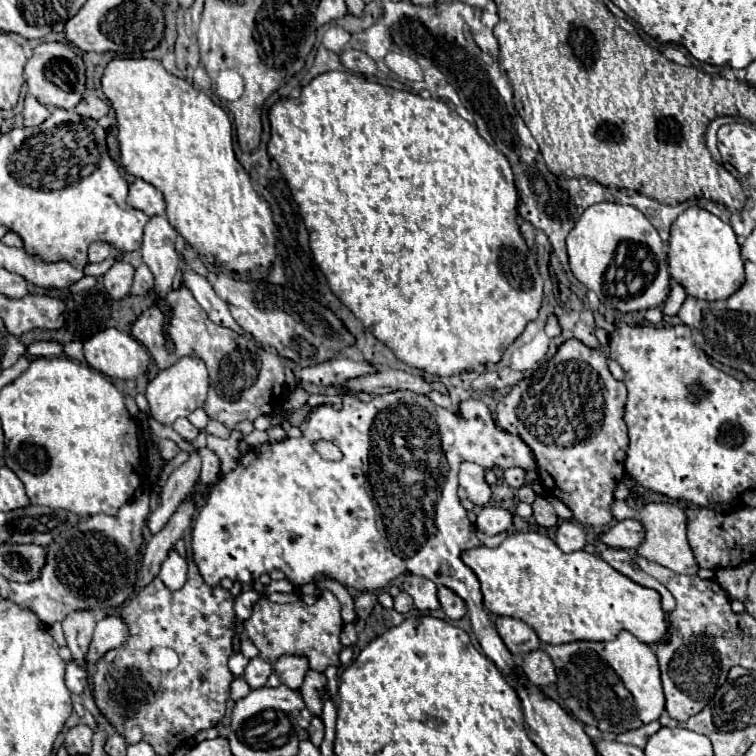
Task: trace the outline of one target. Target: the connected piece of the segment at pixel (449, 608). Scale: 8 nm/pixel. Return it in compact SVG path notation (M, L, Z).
M438 588L438 600L440 600L440 606L442 610L446 612L446 616L450 620L460 620L464 614L466 614L466 606L464 606L464 600L458 598L452 590L448 588Z

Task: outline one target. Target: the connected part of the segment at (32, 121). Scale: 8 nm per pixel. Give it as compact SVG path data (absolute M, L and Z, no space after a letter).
M28 94L24 100L22 116L24 116L24 126L40 126L50 116L50 110Z

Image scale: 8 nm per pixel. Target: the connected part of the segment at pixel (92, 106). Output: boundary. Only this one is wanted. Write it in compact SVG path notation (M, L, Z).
M88 94L80 100L80 104L74 108L80 116L88 116L88 118L94 118L94 120L100 120L102 116L108 114L110 106L106 100L98 98L96 94Z

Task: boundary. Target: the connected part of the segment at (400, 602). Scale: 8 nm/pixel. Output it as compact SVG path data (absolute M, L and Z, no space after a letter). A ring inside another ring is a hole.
M400 592L396 598L394 598L394 608L402 614L410 612L412 610L412 598L406 594L406 592Z

